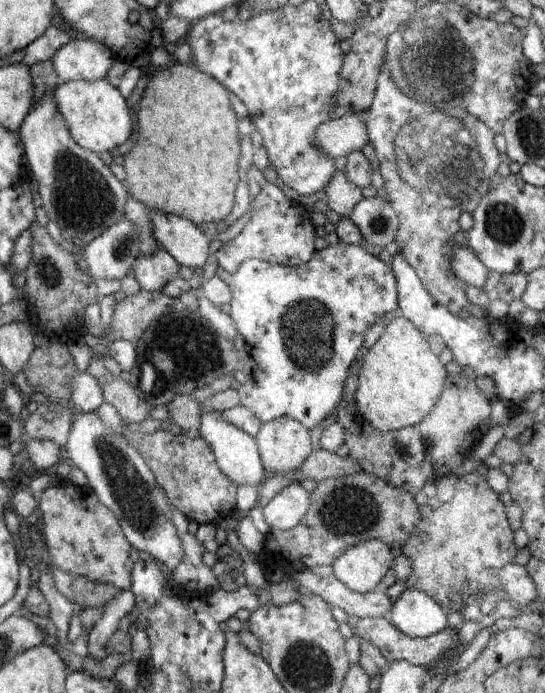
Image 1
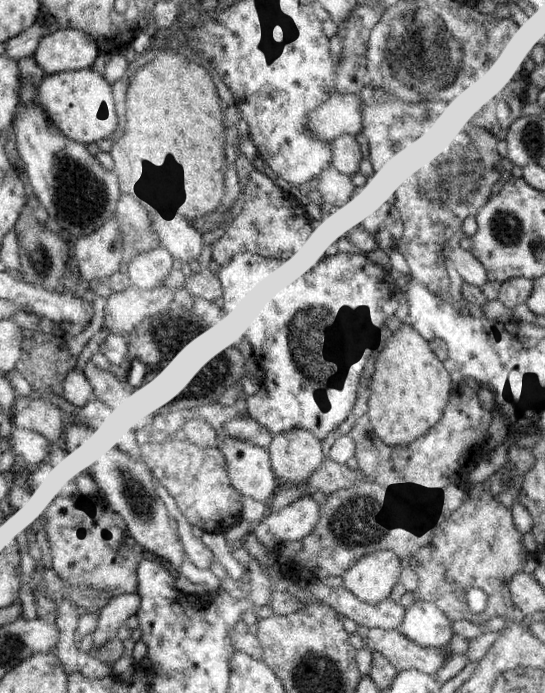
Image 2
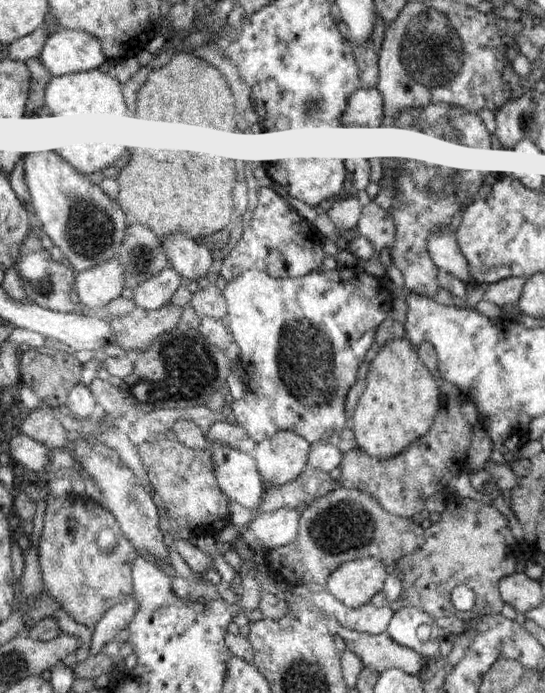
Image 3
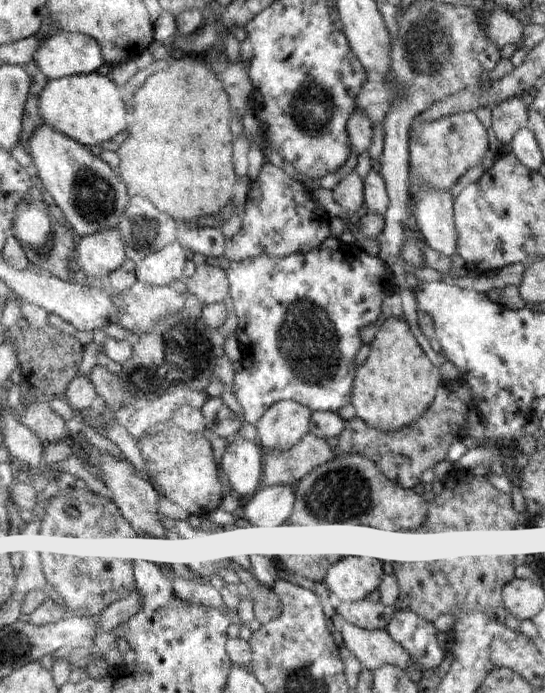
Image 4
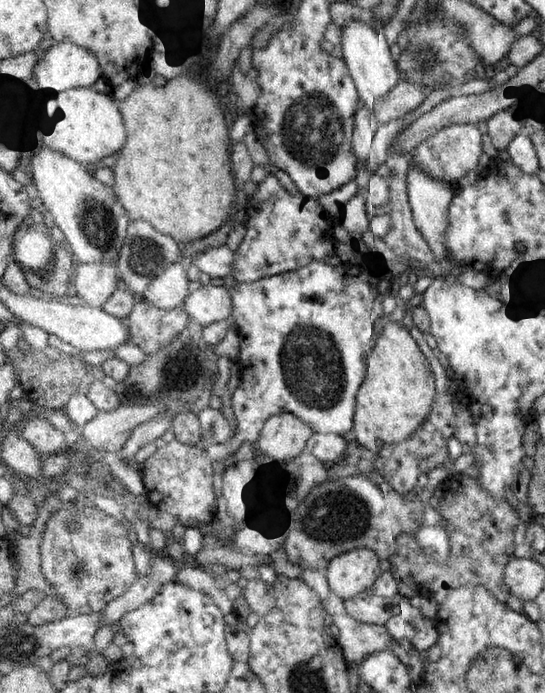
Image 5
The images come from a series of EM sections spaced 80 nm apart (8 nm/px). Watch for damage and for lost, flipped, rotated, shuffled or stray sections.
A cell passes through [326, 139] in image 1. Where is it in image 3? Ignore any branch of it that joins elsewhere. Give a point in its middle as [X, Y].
[366, 109]

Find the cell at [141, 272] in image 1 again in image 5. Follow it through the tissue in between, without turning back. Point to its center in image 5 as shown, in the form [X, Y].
[170, 290]

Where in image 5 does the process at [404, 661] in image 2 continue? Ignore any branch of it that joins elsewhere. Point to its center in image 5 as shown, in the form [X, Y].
[360, 640]

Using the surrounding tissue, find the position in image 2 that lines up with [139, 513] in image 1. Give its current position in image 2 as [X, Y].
[145, 519]

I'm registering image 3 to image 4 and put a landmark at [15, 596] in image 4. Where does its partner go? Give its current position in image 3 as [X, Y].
[13, 610]

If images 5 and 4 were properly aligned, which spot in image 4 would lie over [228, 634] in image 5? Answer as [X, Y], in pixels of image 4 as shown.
[227, 642]

